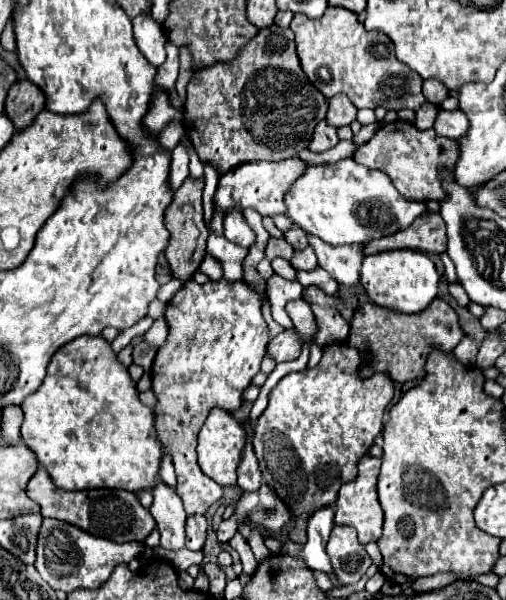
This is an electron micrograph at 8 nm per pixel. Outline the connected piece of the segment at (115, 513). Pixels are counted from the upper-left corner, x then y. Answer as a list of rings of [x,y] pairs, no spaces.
[[[43,466],[31,478],[27,494],[31,500],[39,502],[43,518],[63,520],[93,536],[109,538],[115,542],[129,542],[129,540],[143,542],[155,528],[153,516],[139,504],[135,494],[125,494],[125,490],[85,490],[85,492],[51,490],[51,478],[43,470]]]

